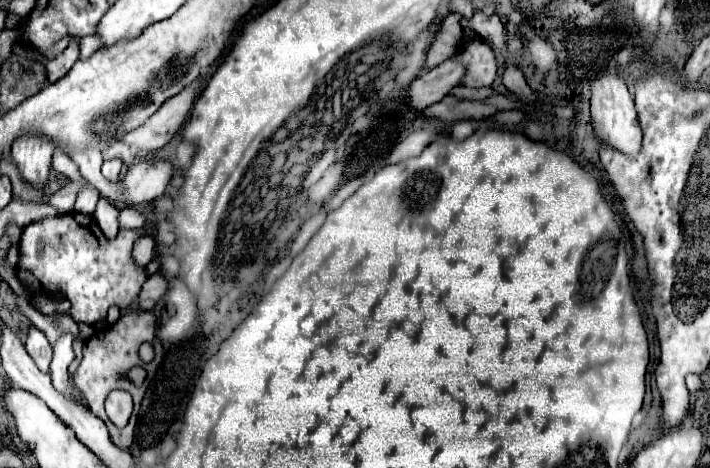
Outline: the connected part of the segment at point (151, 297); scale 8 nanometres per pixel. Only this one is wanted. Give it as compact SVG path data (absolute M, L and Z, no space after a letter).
M153 274L147 278L147 282L143 284L143 290L139 294L139 310L151 310L157 300L167 292L167 280L163 274Z

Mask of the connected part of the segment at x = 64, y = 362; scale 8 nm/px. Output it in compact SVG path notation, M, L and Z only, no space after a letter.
M63 334L55 346L53 346L53 362L51 362L51 378L53 378L53 386L71 402L75 404L85 404L81 398L81 392L71 384L69 380L69 364L73 362L75 354L73 354L73 336L71 334Z

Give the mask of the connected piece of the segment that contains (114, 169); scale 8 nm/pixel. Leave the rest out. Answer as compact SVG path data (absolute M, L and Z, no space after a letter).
M111 158L111 160L105 160L103 162L103 176L111 182L117 182L119 180L119 172L121 172L121 158Z

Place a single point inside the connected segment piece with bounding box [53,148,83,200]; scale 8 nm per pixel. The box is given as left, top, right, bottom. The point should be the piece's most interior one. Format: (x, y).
(62, 163)

